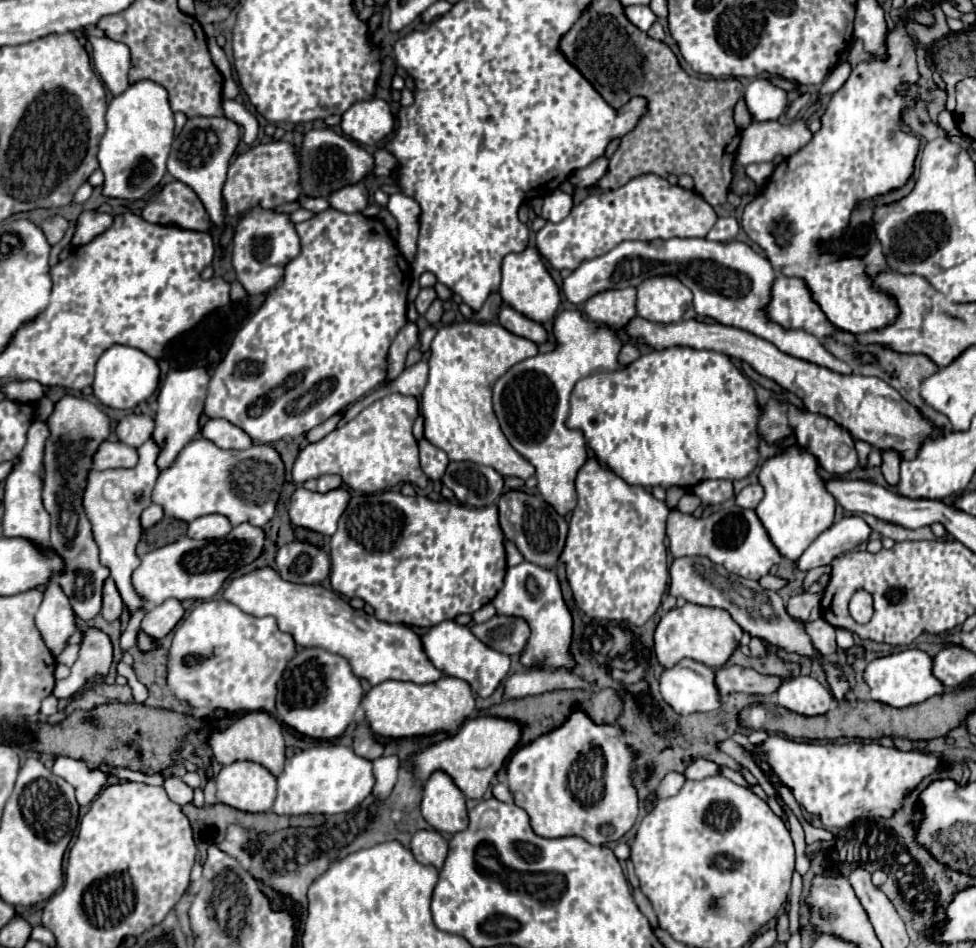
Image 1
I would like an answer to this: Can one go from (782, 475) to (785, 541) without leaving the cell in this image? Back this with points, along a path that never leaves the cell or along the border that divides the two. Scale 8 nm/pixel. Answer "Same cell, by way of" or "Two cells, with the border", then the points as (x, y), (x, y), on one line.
Same cell, by way of (797, 499)

